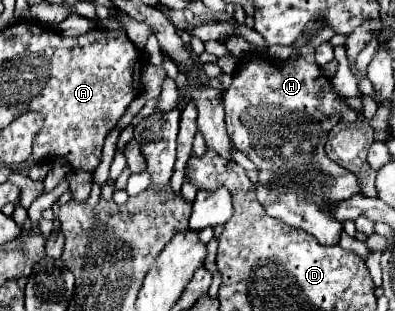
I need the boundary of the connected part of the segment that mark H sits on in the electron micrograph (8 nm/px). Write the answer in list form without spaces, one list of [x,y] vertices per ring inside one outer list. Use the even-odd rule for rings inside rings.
[[[301,47],[295,61],[271,61],[267,57],[243,59],[237,65],[239,71],[233,75],[231,87],[223,91],[225,123],[235,147],[245,153],[257,167],[259,181],[255,193],[267,215],[277,217],[287,225],[297,225],[299,229],[311,233],[321,245],[339,245],[343,221],[335,219],[325,203],[353,197],[361,193],[361,187],[355,173],[337,165],[325,153],[325,139],[329,129],[341,121],[343,111],[349,111],[349,107],[341,103],[341,97],[335,93],[321,67],[313,61],[313,51],[313,47]]]

